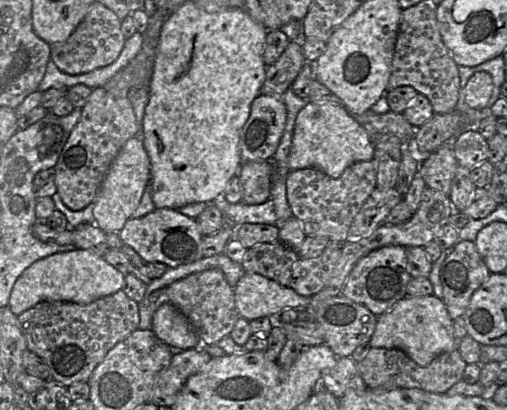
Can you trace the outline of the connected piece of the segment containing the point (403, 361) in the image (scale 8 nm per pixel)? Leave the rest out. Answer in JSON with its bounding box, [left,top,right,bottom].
[357,347,467,394]

